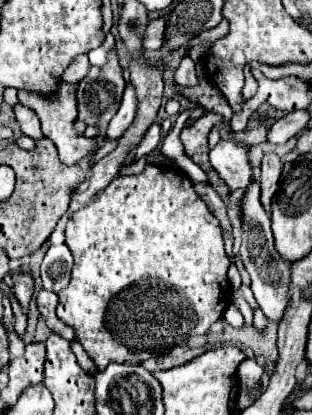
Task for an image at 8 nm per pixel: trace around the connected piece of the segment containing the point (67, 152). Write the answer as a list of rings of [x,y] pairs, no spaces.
[[[63,82],[61,88],[59,88],[59,92],[57,92],[57,96],[53,96],[53,98],[43,98],[43,96],[37,96],[33,92],[27,92],[27,90],[21,90],[19,92],[19,102],[25,108],[33,110],[39,116],[39,120],[41,120],[41,132],[43,132],[45,138],[49,138],[49,140],[55,142],[55,146],[59,150],[59,160],[63,164],[75,164],[77,160],[81,160],[85,156],[93,158],[95,152],[99,150],[99,144],[101,144],[95,138],[85,138],[83,134],[77,134],[75,132],[75,126],[73,126],[75,120],[77,120],[77,98],[75,98],[75,90],[77,88],[73,84]]]

